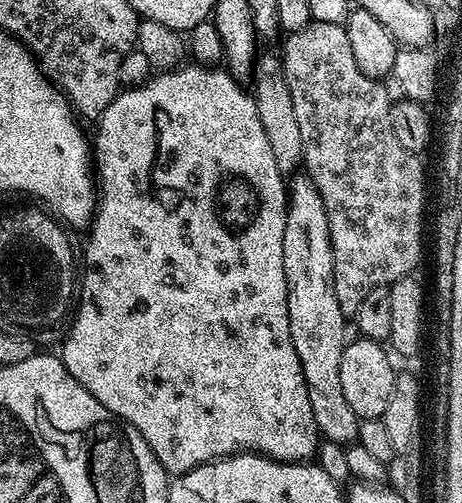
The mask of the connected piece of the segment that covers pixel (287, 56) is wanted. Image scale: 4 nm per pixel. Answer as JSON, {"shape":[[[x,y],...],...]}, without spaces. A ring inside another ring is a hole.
{"shape":[[[313,21],[303,31],[292,31],[285,36],[286,44],[280,50],[282,72],[288,81],[288,89],[292,92],[292,109],[296,109],[296,121],[300,124],[300,137],[302,138],[302,161],[305,174],[316,185],[320,197],[324,201],[324,209],[328,213],[328,233],[334,254],[334,288],[336,301],[340,301],[340,309],[347,317],[352,317],[356,309],[360,309],[360,301],[372,293],[372,289],[384,287],[411,274],[414,266],[422,259],[422,210],[427,210],[426,183],[428,184],[428,171],[415,152],[404,149],[400,141],[396,141],[396,133],[392,133],[390,124],[390,109],[392,98],[386,92],[386,83],[377,79],[369,79],[356,65],[356,57],[352,57],[352,45],[348,45],[348,33],[345,26],[337,23],[315,23]]]}

